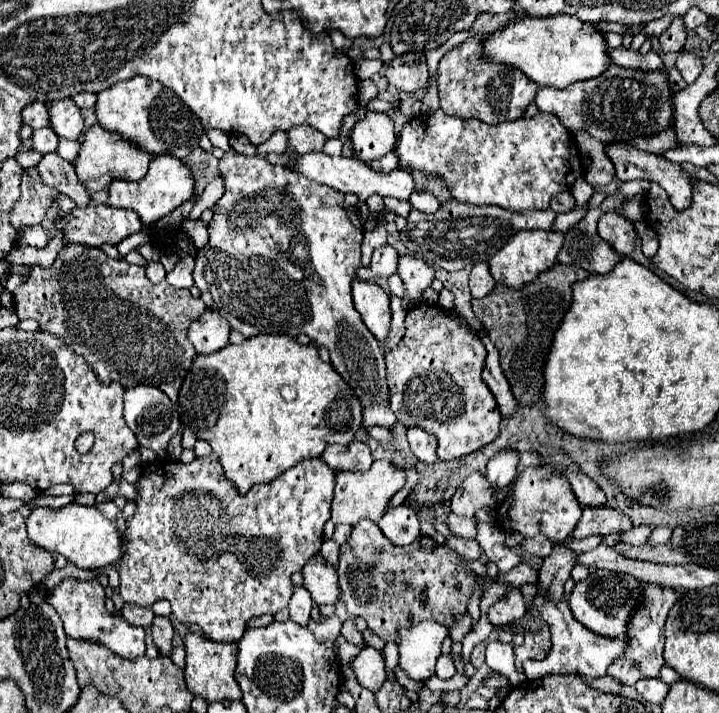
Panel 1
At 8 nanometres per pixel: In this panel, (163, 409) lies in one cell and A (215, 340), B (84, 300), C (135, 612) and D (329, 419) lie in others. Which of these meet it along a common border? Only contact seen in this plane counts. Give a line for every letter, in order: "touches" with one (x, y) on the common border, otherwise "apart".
A: apart
B: touches (155, 387)
C: apart
D: touches (178, 413)

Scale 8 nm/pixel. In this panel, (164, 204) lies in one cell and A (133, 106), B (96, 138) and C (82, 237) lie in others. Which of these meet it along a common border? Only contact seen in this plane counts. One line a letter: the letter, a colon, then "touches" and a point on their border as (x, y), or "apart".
A: touches (167, 154)
B: touches (132, 180)
C: touches (132, 210)

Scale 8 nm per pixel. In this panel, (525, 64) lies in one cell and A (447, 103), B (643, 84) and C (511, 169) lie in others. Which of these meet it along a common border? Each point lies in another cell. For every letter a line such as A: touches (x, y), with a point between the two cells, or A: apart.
A: touches (508, 64)
B: touches (576, 81)
C: apart

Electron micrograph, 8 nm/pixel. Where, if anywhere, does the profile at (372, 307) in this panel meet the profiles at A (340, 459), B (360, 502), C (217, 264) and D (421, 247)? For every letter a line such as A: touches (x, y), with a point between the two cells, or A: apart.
A: apart
B: apart
C: touches (360, 317)
D: apart

